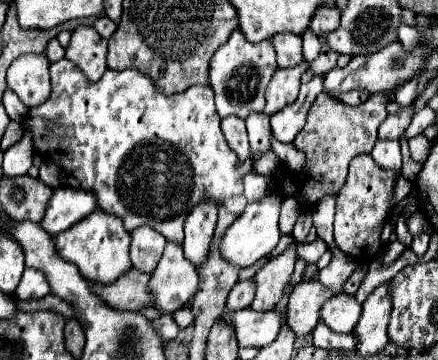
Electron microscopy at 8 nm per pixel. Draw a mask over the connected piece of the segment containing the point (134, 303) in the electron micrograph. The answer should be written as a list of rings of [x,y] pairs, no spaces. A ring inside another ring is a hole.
[[[132,269],[116,283],[110,283],[110,287],[96,287],[96,283],[90,283],[90,287],[92,291],[98,291],[100,299],[110,307],[116,307],[118,311],[138,311],[142,307],[150,307],[148,281],[150,275]]]

